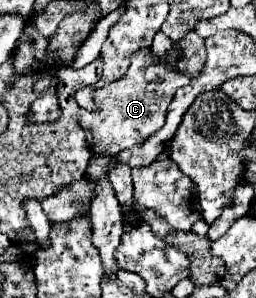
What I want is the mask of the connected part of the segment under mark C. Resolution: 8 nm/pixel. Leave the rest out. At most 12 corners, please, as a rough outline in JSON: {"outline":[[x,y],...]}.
{"outline":[[133,53],[79,109],[89,151],[111,157],[163,127],[189,77]]}

